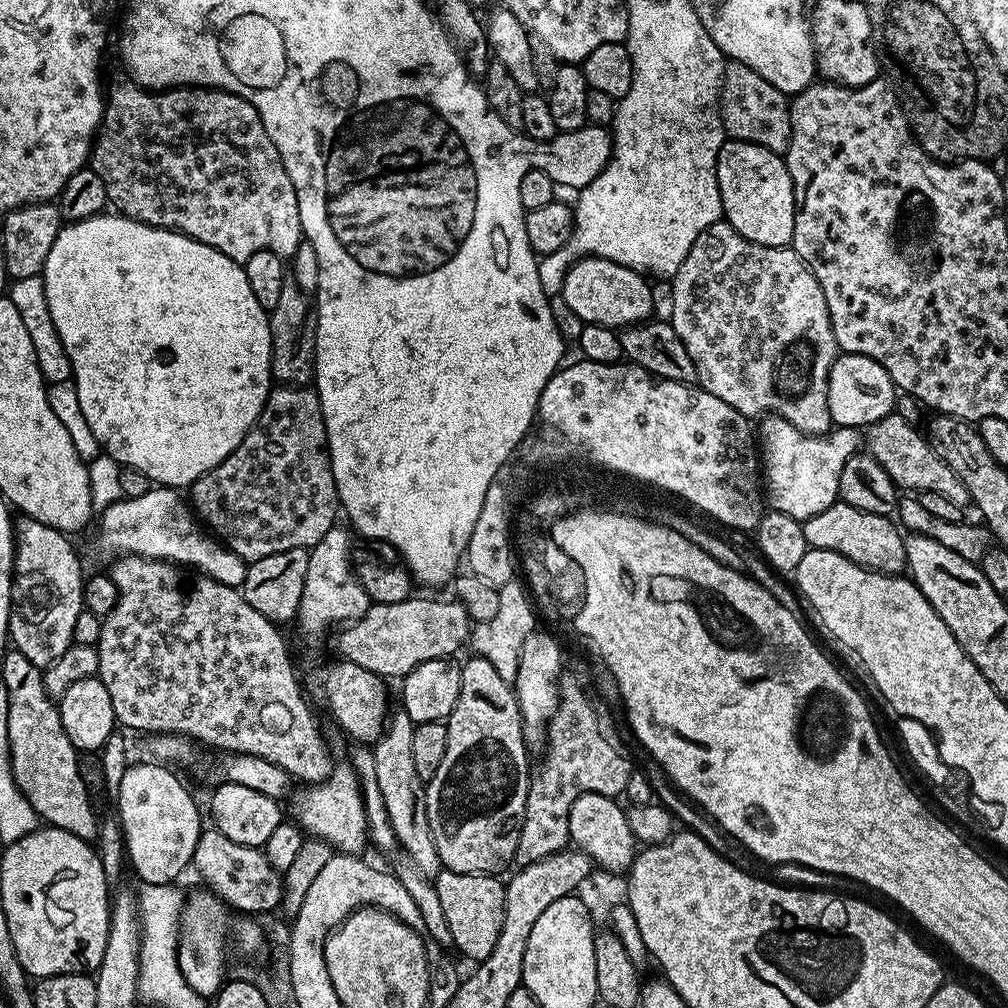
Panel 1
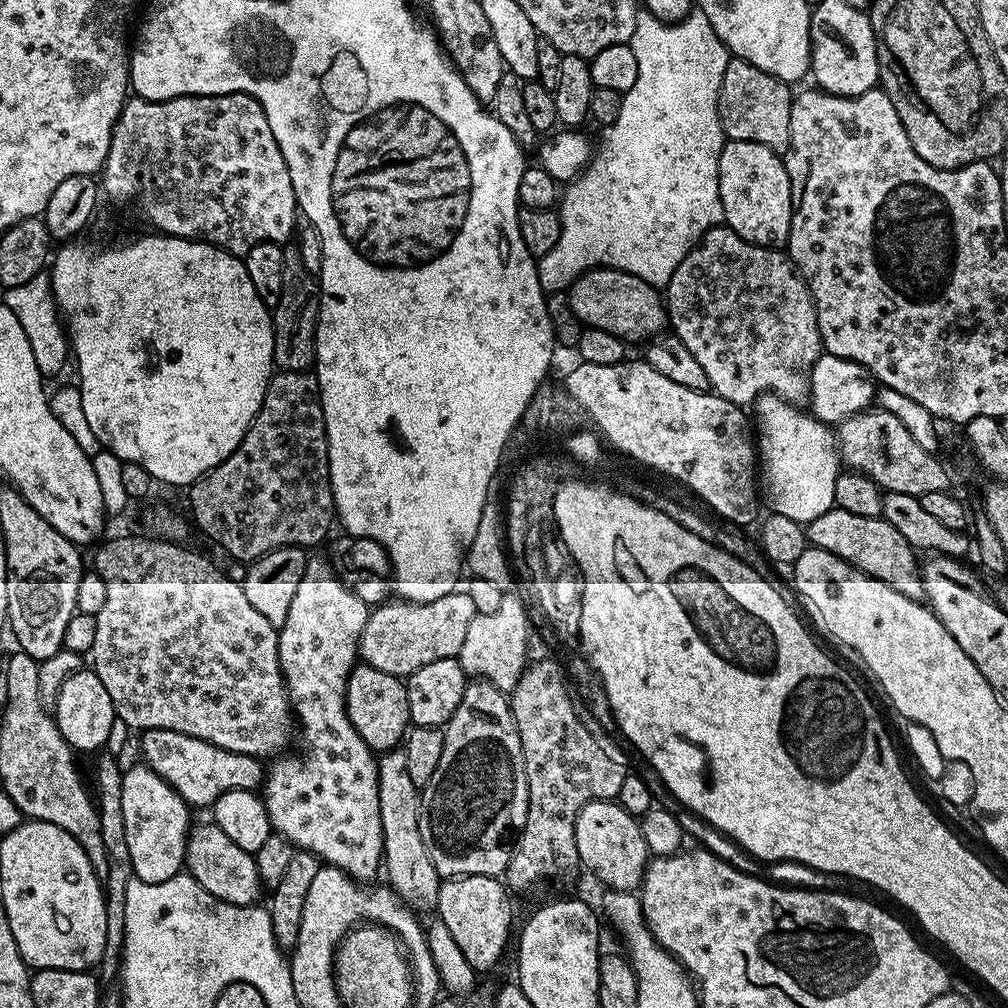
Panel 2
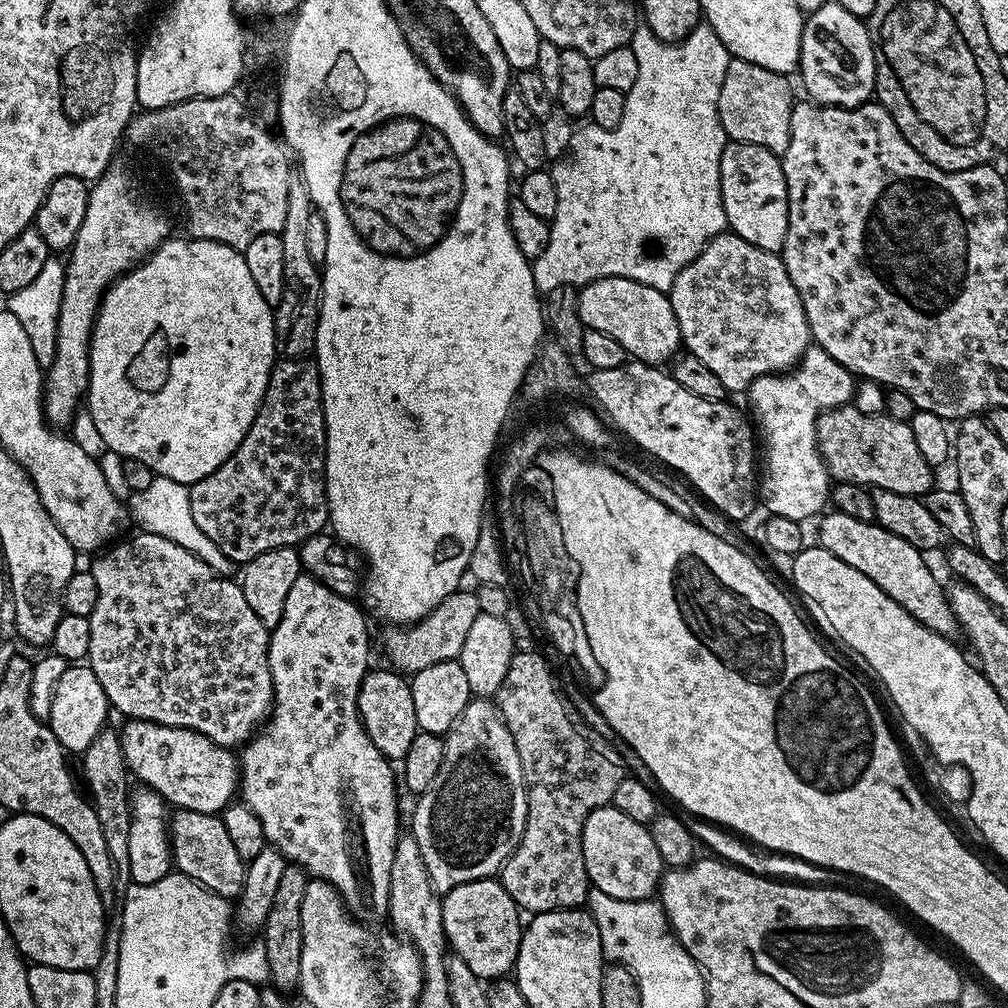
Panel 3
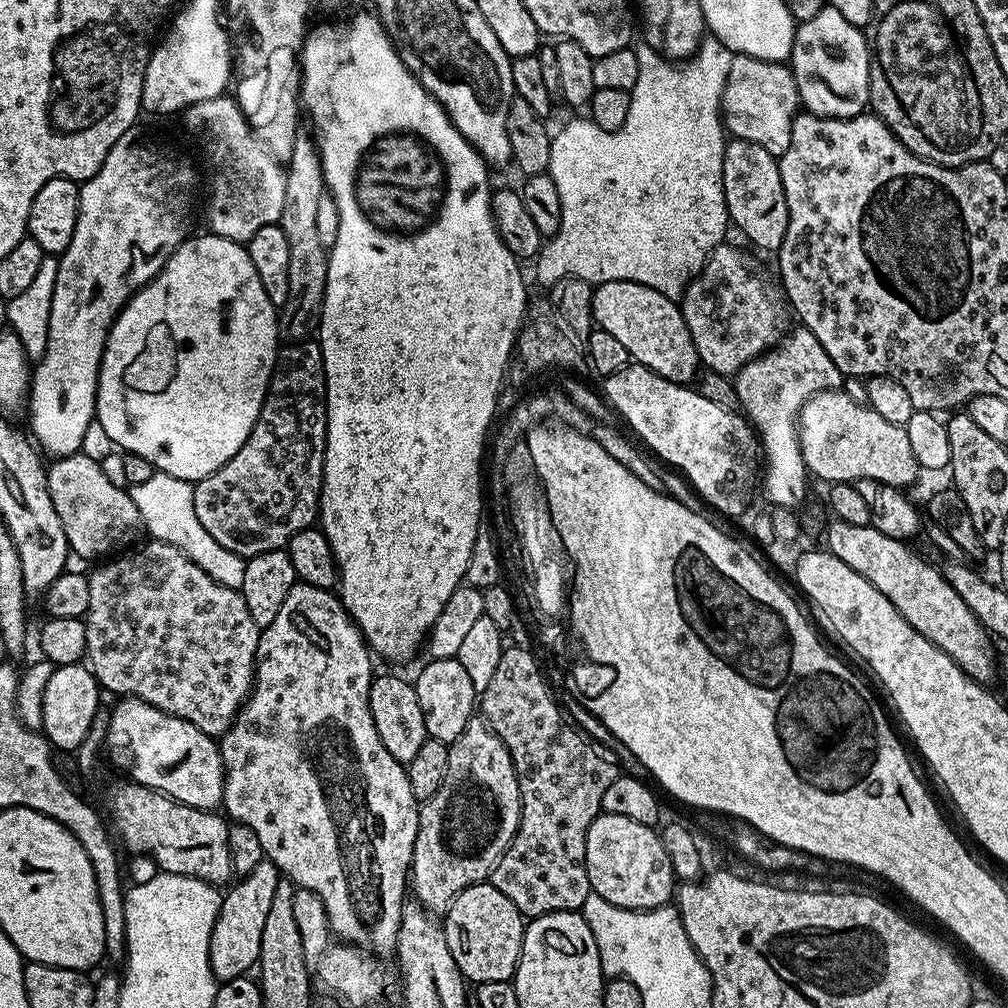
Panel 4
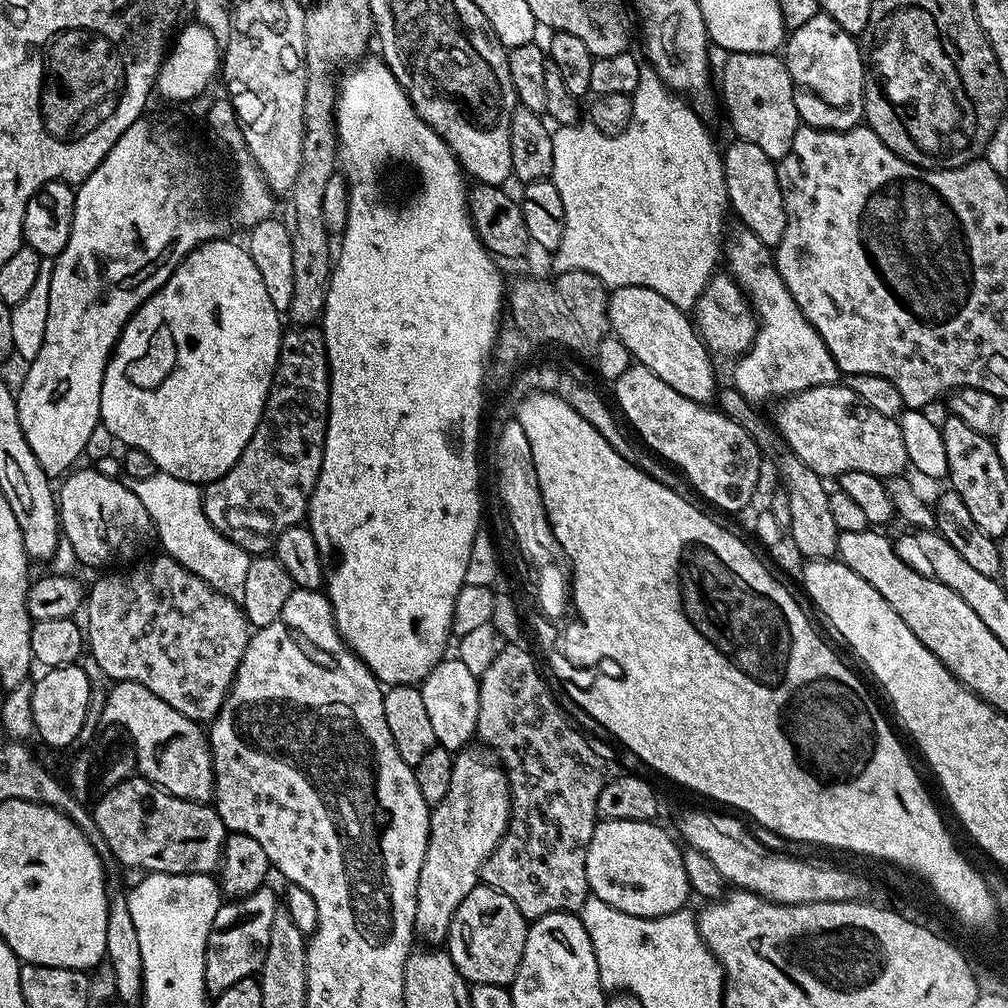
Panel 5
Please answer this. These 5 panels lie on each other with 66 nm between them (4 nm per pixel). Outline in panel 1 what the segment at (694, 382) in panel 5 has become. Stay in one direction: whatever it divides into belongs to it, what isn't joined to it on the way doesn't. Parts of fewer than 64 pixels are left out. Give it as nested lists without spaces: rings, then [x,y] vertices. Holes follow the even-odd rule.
[[[583,256],[568,268],[564,284],[560,287],[560,295],[566,306],[570,306],[570,310],[574,310],[574,314],[584,320],[585,325],[597,324],[623,330],[630,324],[643,324],[653,315],[652,288],[647,282],[633,268],[618,266],[618,262],[610,262],[606,258]]]

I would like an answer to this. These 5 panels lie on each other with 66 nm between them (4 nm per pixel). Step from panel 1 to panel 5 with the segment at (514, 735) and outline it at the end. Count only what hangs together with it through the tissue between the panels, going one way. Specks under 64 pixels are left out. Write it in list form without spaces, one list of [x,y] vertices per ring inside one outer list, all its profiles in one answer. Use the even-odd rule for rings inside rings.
[[[469,746],[454,756],[454,775],[450,778],[450,791],[447,792],[446,798],[442,798],[442,802],[438,802],[430,812],[430,830],[428,831],[428,845],[426,846],[426,858],[422,862],[422,874],[418,874],[418,890],[416,891],[416,936],[424,939],[428,946],[440,946],[448,939],[448,931],[450,930],[450,922],[454,918],[454,914],[458,910],[458,906],[462,906],[462,898],[466,898],[466,894],[470,894],[470,890],[474,890],[480,884],[480,871],[482,866],[490,858],[490,854],[498,846],[498,842],[503,838],[505,830],[508,828],[508,820],[512,817],[512,791],[508,788],[508,776],[499,763],[492,764],[493,757],[489,755],[483,747]]]

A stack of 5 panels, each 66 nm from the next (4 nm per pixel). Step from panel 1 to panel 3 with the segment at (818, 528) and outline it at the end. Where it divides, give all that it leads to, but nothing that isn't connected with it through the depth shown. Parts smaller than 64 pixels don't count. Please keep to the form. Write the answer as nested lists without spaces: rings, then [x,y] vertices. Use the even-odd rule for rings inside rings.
[[[828,510],[819,517],[820,540],[819,547],[830,550],[834,558],[842,558],[846,566],[854,566],[874,586],[878,586],[898,606],[902,606],[922,626],[937,632],[939,636],[955,637],[958,632],[956,616],[950,610],[945,589],[940,588],[934,573],[928,569],[925,553],[910,546],[906,538],[898,538],[898,534],[890,534],[883,526],[875,522],[862,522],[858,518],[850,518],[850,514],[842,514]]]

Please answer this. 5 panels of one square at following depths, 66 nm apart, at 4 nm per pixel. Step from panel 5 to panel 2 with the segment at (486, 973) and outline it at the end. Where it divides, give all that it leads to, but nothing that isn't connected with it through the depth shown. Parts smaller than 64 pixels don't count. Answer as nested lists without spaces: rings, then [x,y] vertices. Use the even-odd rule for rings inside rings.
[[[457,876],[441,883],[435,911],[477,973],[484,974],[487,968],[494,967],[508,944],[512,932],[512,904],[508,896],[509,889],[494,876]]]

